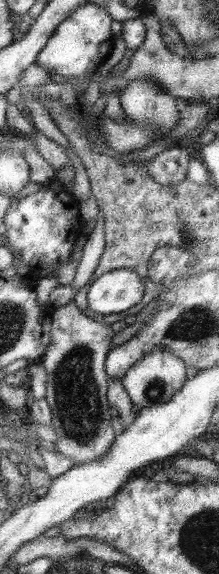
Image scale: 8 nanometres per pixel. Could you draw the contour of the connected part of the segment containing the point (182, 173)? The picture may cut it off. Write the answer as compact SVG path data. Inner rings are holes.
M175 146L156 154L146 162L146 168L153 180L165 186L173 186L186 178L187 165L192 158L192 153Z

